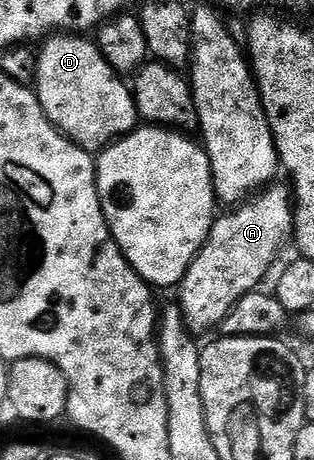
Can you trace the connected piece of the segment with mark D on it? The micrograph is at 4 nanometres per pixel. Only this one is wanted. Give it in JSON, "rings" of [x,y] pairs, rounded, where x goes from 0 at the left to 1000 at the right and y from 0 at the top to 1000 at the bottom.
{"rings":[[[188,70],[153,80],[134,100],[137,111],[118,117],[105,193],[162,272],[220,307],[280,330],[312,330],[446,272],[420,189],[408,180],[401,187],[401,176],[334,130],[312,89],[287,91],[252,70]]]}

